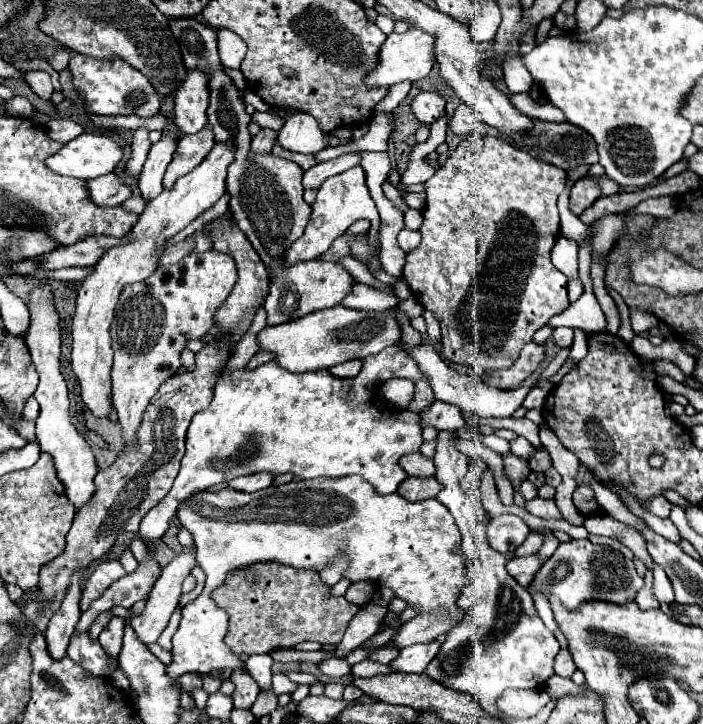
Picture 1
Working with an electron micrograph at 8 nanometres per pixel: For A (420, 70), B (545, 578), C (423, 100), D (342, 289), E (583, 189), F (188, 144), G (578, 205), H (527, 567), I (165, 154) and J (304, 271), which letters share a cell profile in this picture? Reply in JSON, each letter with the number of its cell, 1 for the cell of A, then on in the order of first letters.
{"A":1,"B":2,"C":3,"D":4,"E":5,"F":6,"G":5,"H":7,"I":8,"J":4}

